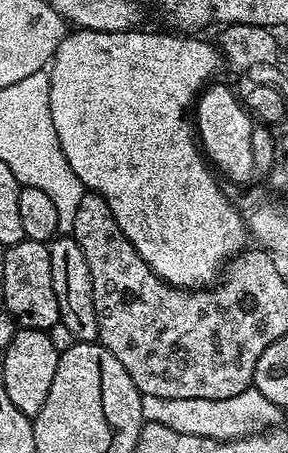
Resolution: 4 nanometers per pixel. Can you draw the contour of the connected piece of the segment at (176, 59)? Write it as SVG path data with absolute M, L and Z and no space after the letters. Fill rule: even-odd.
M73 28L65 35L50 62L50 115L54 119L54 131L58 131L58 143L62 147L62 155L66 155L74 175L78 175L85 190L104 198L118 227L124 232L126 239L130 239L130 243L136 248L138 255L142 255L146 264L163 281L175 285L177 289L203 289L211 286L221 276L222 270L227 266L230 258L241 252L250 241L245 218L232 206L231 199L220 190L221 182L218 180L217 174L210 168L209 162L198 144L198 137L194 132L194 121L190 116L190 110L193 108L198 94L216 77L214 75L216 68L222 65L222 56L219 48L213 42L211 45L208 41L199 41L196 38L199 36L196 35L177 35L172 31L167 31L168 33L140 32L103 33L93 29Z

